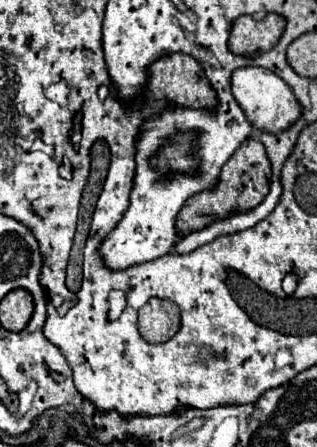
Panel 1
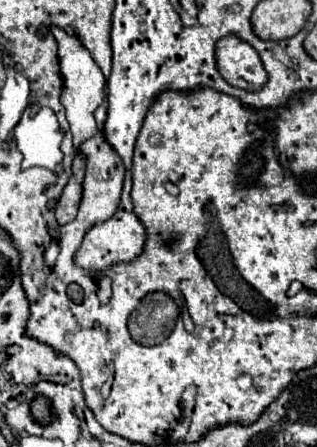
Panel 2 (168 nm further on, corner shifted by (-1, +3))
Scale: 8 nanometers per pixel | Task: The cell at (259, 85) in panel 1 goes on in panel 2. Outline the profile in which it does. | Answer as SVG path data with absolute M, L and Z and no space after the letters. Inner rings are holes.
M234 35L224 37L216 45L216 65L220 75L238 89L258 91L266 85L266 69L258 53Z

